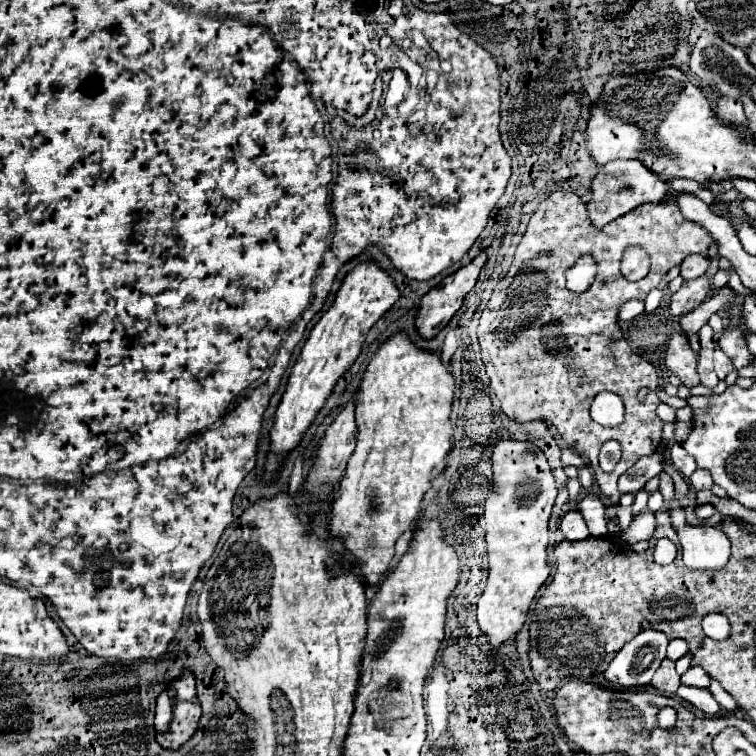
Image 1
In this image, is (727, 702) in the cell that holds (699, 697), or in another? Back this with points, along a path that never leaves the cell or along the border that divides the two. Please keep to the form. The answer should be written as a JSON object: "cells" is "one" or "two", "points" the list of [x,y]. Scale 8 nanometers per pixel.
{"cells":"two","points":[[708,688],[708,690],[710,690],[710,692],[712,693],[712,696],[714,696],[714,698],[718,701],[718,704],[720,704],[722,712]]}

